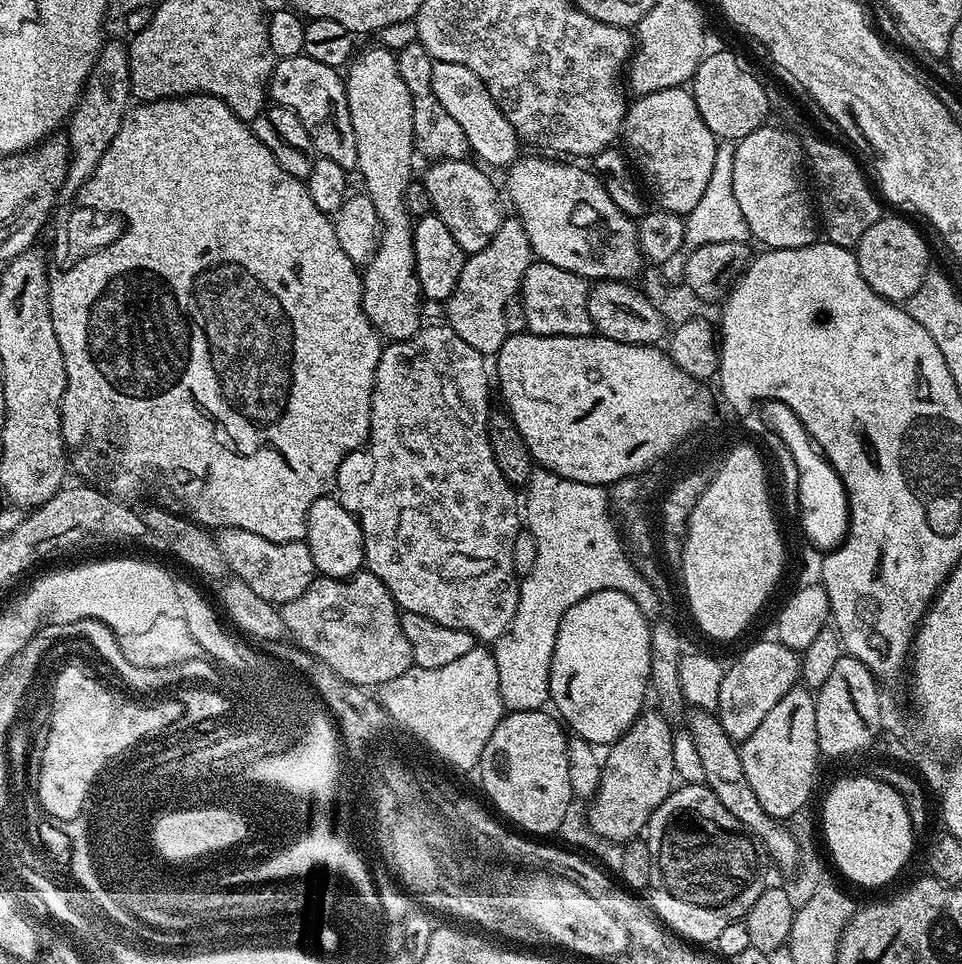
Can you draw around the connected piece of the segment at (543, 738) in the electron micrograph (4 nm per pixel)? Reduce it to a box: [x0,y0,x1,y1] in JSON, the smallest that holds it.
[478,711,574,838]

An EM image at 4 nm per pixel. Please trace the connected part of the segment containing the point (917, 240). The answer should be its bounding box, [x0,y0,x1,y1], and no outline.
[854,215,930,302]

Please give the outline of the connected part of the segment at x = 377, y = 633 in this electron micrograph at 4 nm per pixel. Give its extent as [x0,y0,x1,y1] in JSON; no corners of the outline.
[280,570,413,685]

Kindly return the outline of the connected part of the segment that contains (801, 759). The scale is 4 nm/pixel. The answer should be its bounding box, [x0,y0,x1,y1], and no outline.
[740,686,822,818]

